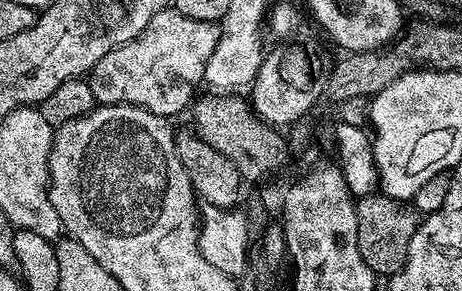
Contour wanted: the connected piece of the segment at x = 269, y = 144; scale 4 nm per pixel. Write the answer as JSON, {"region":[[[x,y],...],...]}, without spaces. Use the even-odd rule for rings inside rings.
{"region":[[[206,94],[192,105],[193,124],[196,134],[207,142],[207,146],[215,146],[219,154],[231,158],[235,170],[239,170],[242,181],[261,180],[272,172],[277,172],[289,160],[285,150],[286,137],[278,129],[262,123],[253,112],[248,99],[240,100],[237,94]]]}

